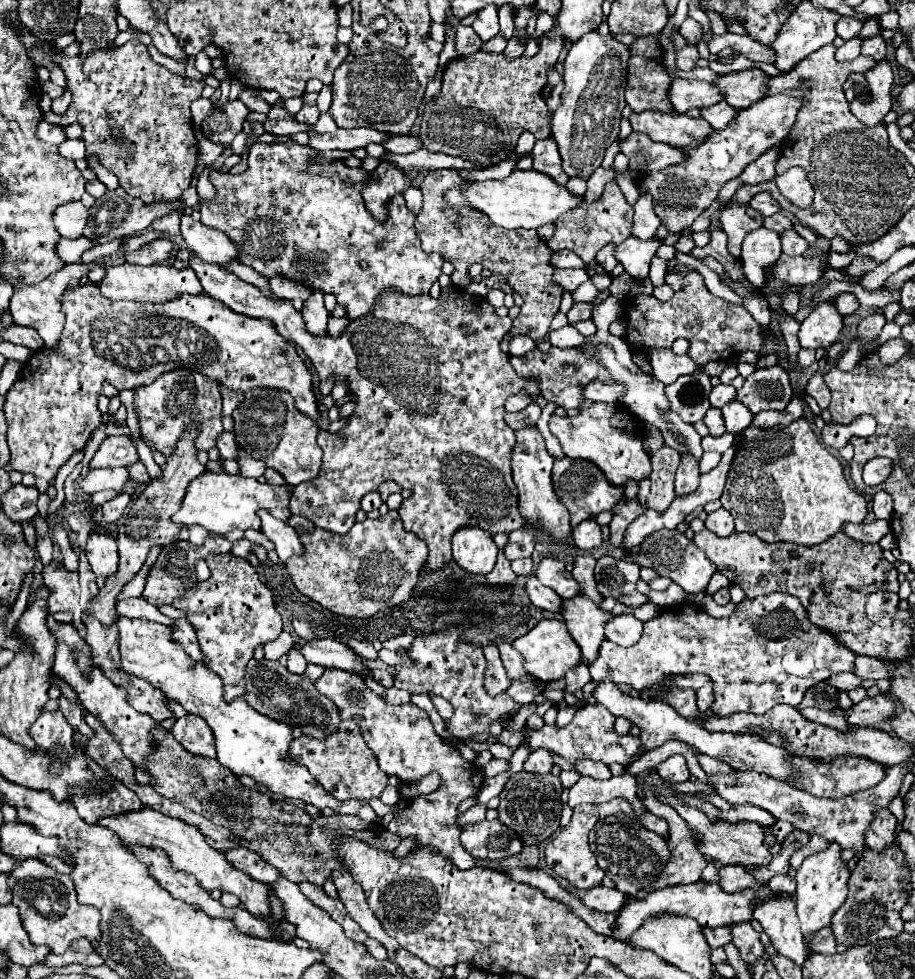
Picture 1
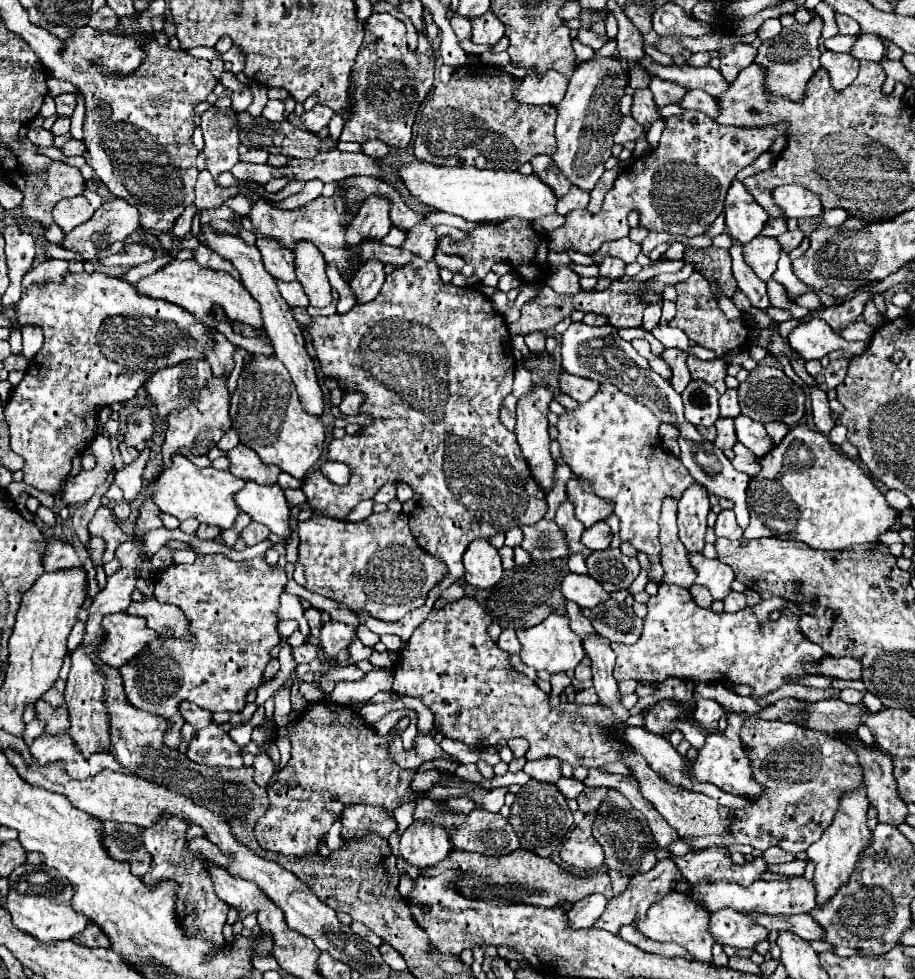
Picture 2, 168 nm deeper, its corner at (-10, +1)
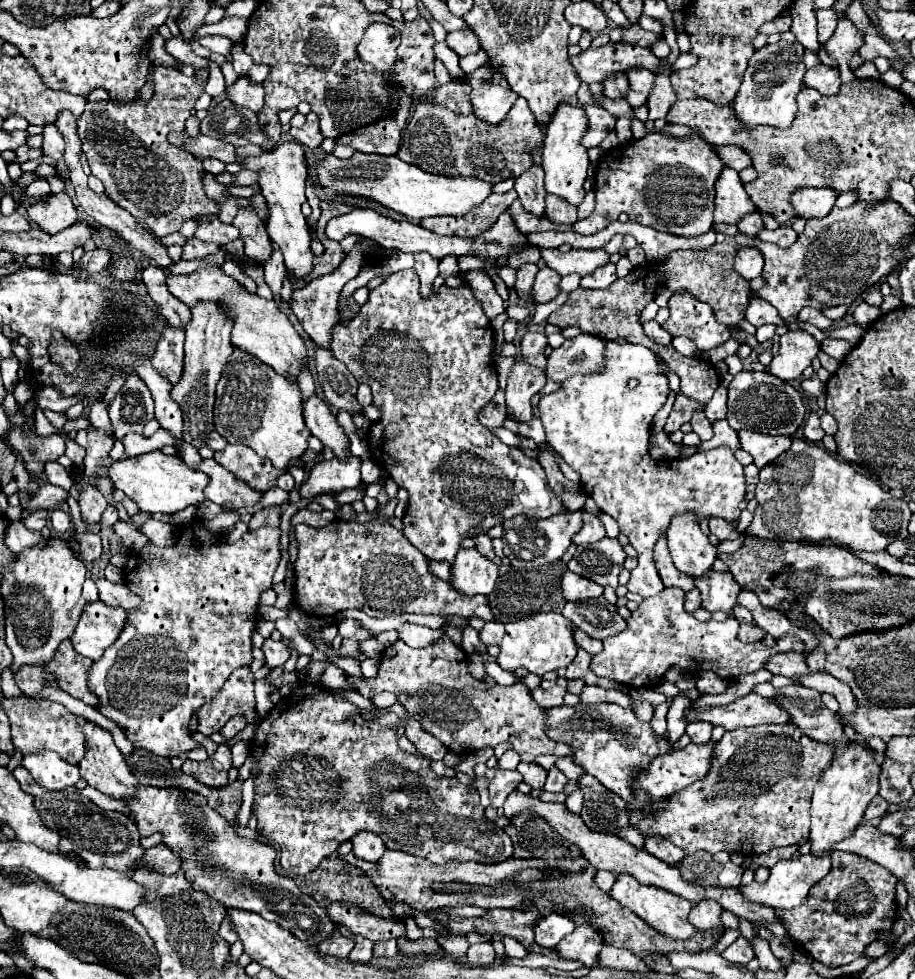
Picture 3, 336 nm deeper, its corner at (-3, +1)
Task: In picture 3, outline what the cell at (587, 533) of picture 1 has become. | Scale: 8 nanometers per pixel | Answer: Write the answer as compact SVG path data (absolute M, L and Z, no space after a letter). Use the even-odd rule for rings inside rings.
M582 511L582 527L572 537L572 541L576 545L580 545L580 543L594 543L594 541L600 541L604 535L606 535L606 531L604 531L604 525L600 523L600 519L596 515L590 515L590 513Z

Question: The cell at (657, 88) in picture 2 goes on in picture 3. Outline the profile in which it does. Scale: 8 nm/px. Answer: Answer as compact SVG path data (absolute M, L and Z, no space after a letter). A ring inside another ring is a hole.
M628 69L626 77L628 77L628 97L624 99L632 107L644 105L654 85L654 73L648 73L648 69Z

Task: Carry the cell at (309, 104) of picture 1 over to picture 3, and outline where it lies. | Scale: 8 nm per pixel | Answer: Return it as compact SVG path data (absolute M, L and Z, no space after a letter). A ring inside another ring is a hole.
M308 113L306 115L306 123L302 127L292 127L290 135L304 147L316 149L322 143L322 133L320 133L320 125L318 125L318 117L316 113Z

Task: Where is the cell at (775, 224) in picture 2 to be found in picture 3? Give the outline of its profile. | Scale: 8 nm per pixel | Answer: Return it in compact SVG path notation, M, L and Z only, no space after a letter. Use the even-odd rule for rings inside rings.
M754 211L754 213L748 213L748 217L742 217L742 219L736 223L736 227L738 227L738 231L742 231L742 233L746 233L746 235L756 237L756 233L758 233L764 225L762 225L762 217Z

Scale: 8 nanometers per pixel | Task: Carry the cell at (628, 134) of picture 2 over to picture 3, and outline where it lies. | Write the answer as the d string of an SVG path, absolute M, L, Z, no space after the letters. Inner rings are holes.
M584 105L584 111L588 117L588 133L582 137L582 145L598 147L602 143L602 139L608 135L608 131L614 129L616 119L600 105Z

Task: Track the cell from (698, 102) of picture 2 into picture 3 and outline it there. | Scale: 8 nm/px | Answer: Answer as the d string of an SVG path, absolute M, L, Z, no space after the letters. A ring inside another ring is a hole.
M656 73L656 85L652 87L652 93L648 95L648 101L646 101L646 107L650 109L648 119L654 121L658 117L666 117L674 101L676 101L676 95L668 77L662 77L662 73Z

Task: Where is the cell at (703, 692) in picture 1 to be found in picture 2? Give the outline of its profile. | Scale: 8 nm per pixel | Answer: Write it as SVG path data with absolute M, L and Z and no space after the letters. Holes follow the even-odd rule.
M697 699L697 709L695 709L695 719L709 731L717 729L717 721L723 715L723 707L715 699Z

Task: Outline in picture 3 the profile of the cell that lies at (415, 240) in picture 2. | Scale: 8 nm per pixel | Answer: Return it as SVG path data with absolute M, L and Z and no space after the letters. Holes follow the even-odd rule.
M414 253L416 259L416 273L420 277L420 293L426 297L432 293L432 285L438 277L438 261L428 257L428 253Z

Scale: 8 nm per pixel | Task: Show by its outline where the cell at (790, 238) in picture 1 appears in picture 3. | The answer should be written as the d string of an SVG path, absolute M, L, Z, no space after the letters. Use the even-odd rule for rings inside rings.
M778 227L774 231L770 229L762 229L758 233L758 239L760 241L768 241L768 243L774 243L778 247L790 247L794 241L796 241L796 231L792 227Z

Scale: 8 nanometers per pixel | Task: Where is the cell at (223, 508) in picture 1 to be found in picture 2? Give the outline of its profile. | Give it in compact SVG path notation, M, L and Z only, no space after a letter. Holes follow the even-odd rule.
M175 455L173 465L159 475L155 485L151 485L149 495L163 513L169 513L177 517L179 521L193 517L205 525L215 525L219 529L231 529L235 525L235 519L241 515L239 507L235 505L235 493L243 489L243 485L245 481L237 479L231 471L219 471L215 467L199 469L187 457Z

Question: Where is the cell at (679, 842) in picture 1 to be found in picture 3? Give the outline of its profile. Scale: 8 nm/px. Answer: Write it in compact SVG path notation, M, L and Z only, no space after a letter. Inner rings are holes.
M590 925L576 927L568 937L564 937L564 941L560 941L560 945L556 945L556 953L560 953L562 959L580 963L594 963L600 949L602 949L602 937Z

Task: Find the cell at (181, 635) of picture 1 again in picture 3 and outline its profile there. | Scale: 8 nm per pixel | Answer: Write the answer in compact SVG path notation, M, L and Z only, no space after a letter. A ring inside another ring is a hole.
M96 579L96 587L100 593L100 601L104 601L106 605L122 607L126 611L136 609L140 605L140 597L136 597L126 585L116 585L106 579Z

